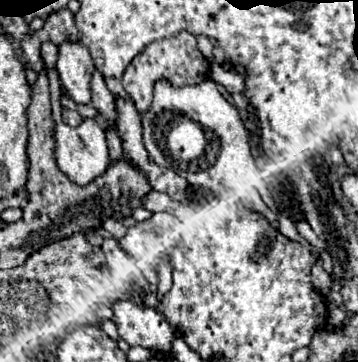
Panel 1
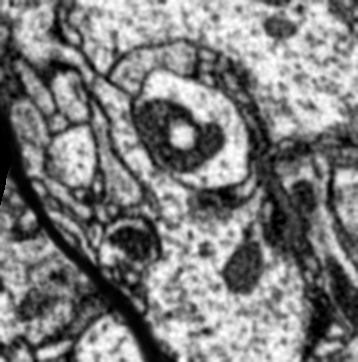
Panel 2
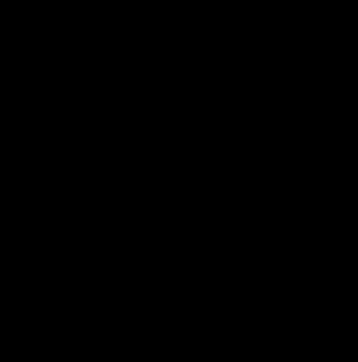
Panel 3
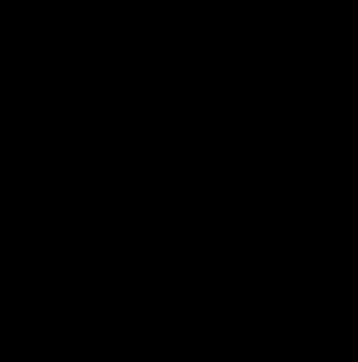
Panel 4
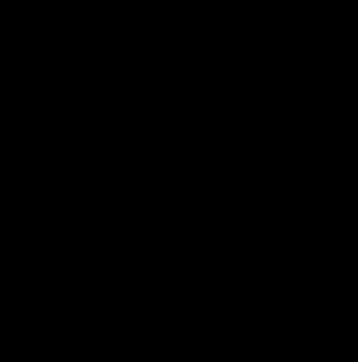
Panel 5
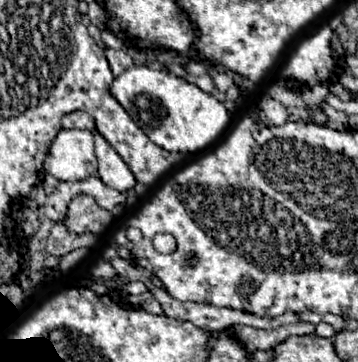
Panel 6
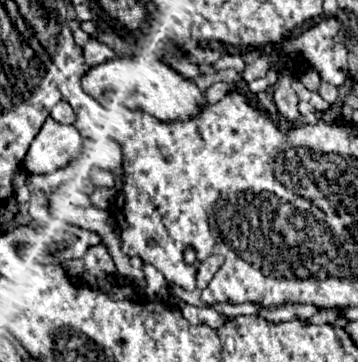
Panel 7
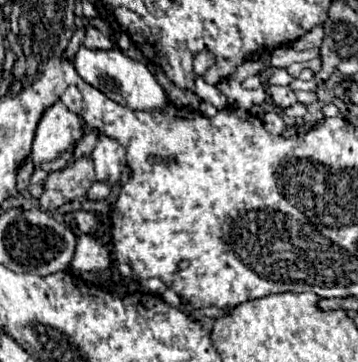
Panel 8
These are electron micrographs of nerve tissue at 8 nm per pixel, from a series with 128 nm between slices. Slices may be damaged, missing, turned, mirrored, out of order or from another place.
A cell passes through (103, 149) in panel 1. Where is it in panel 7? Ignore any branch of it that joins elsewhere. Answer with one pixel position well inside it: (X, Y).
(55, 147)

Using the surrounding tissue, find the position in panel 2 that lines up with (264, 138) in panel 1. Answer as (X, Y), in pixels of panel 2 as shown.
(266, 136)

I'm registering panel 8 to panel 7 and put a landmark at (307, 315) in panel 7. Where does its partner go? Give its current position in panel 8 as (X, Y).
(305, 315)

